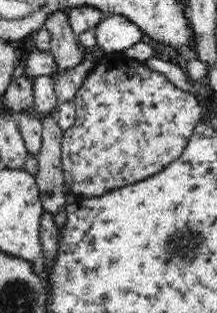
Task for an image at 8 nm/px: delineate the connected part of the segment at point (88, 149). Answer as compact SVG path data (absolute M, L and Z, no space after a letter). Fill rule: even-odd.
M109 53L95 61L73 101L76 119L63 133L61 164L64 181L76 198L95 199L113 189L155 176L182 155L201 120L201 99L176 86L165 74L149 69L145 62L125 53Z

